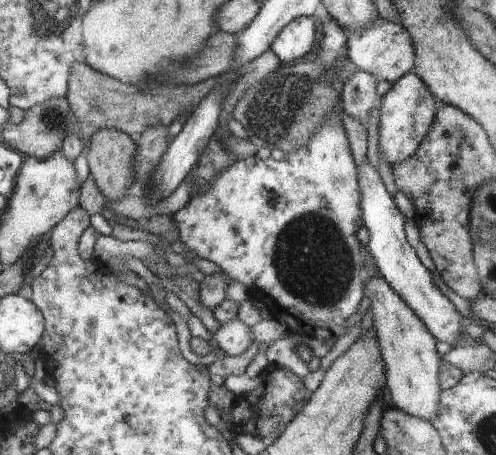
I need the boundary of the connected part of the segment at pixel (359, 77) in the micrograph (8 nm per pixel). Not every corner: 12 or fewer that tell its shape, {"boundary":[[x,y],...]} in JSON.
{"boundary":[[356,71],[341,92],[344,114],[368,128],[378,79]]}

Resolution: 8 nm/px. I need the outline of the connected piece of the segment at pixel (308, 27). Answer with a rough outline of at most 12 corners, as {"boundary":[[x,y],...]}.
{"boundary":[[302,16],[271,44],[281,63],[303,60],[314,46],[314,19]]}

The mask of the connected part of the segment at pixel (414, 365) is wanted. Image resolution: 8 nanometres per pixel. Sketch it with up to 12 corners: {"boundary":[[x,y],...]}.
{"boundary":[[364,264],[363,296],[386,398],[430,423],[440,406],[437,341]]}

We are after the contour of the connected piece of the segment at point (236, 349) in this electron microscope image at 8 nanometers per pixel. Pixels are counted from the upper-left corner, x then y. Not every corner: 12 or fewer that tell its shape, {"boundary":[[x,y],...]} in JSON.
{"boundary":[[238,317],[222,324],[212,337],[230,356],[253,342],[250,327]]}

